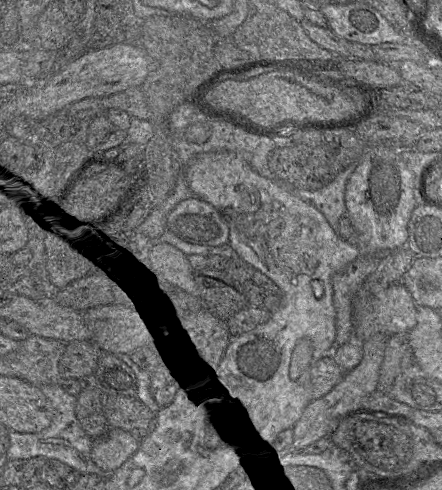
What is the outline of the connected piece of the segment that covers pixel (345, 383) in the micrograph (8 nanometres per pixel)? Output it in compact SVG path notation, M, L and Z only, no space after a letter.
M382 333L372 335L366 341L360 341L362 359L357 366L346 372L341 381L324 396L312 400L303 410L299 420L287 430L285 449L303 449L305 446L324 437L334 419L344 412L364 404L367 397L376 391L379 370L384 357L384 349L389 336Z

